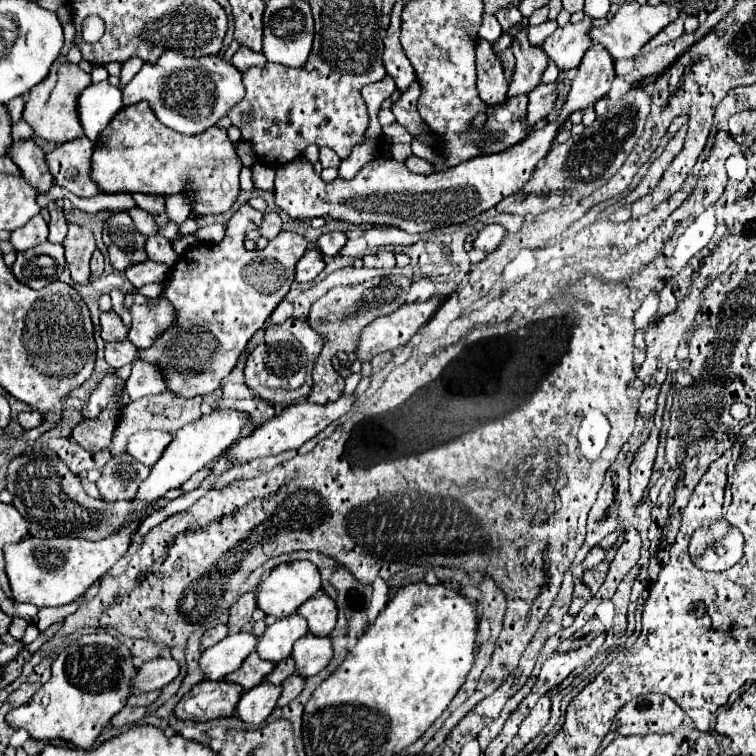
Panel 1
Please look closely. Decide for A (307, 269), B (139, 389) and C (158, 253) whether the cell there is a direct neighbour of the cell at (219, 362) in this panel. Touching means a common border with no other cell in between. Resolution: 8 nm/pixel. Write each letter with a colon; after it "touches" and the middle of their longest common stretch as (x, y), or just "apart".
A: touches (296, 262)
B: touches (157, 367)
C: touches (175, 263)

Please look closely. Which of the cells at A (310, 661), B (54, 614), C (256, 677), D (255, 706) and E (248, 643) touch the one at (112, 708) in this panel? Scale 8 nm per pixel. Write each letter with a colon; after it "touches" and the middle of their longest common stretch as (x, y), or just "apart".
A: apart
B: apart
C: apart
D: apart
E: apart

